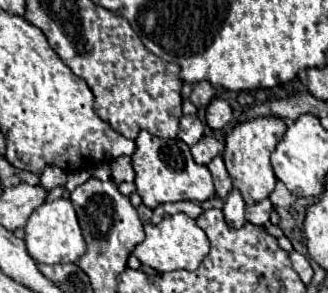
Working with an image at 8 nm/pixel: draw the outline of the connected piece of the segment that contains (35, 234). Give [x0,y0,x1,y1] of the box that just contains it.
[24,198,86,264]

